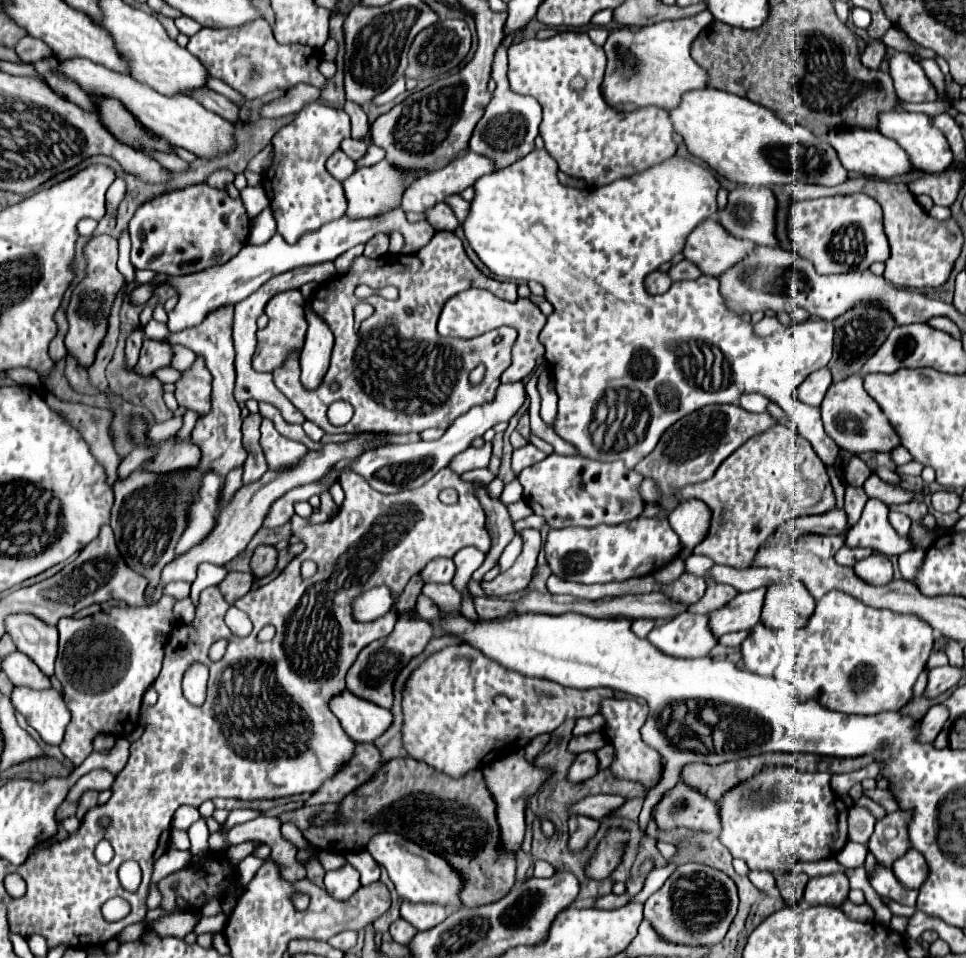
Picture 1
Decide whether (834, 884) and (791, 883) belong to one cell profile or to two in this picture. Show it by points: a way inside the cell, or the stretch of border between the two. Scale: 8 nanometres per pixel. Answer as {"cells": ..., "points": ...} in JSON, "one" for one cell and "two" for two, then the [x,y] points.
{"cells":"two","points":[[802,904],[805,887],[808,885],[809,878]]}

